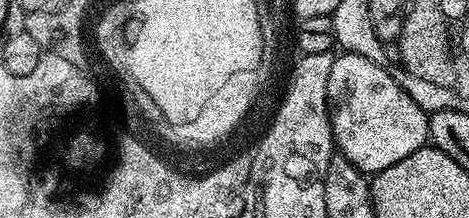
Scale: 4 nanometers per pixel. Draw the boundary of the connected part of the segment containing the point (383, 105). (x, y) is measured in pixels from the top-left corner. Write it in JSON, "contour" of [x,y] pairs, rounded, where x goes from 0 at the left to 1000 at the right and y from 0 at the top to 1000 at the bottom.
{"contour":[[[729,243],[708,298],[708,335],[699,353],[699,454],[708,514],[712,651],[727,725],[742,734],[753,766],[774,794],[804,794],[844,757],[844,739],[861,739],[887,683],[910,670],[917,638],[917,555],[910,514],[900,505],[887,463],[825,335],[819,307],[785,280],[785,261]]]}

